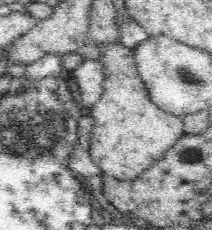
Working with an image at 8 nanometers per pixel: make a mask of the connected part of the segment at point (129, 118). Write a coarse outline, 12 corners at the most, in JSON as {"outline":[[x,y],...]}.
{"outline":[[98,45],[90,157],[136,179],[186,134],[151,100],[132,48]]}

